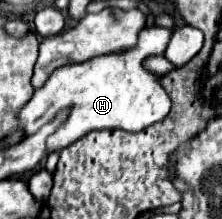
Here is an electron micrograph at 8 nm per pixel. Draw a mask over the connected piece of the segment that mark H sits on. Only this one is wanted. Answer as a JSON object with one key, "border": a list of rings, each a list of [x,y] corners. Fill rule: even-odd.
{"border":[[[146,27],[138,45],[132,51],[118,55],[102,55],[92,61],[58,67],[44,87],[40,87],[26,107],[18,113],[18,129],[24,131],[24,139],[34,135],[42,125],[50,123],[56,113],[68,109],[68,117],[62,125],[46,139],[46,151],[62,151],[80,137],[98,129],[124,129],[124,131],[142,131],[152,123],[164,119],[170,111],[170,99],[158,83],[158,75],[148,73],[142,61],[150,55],[162,55],[170,41],[172,31],[166,27]]]}

